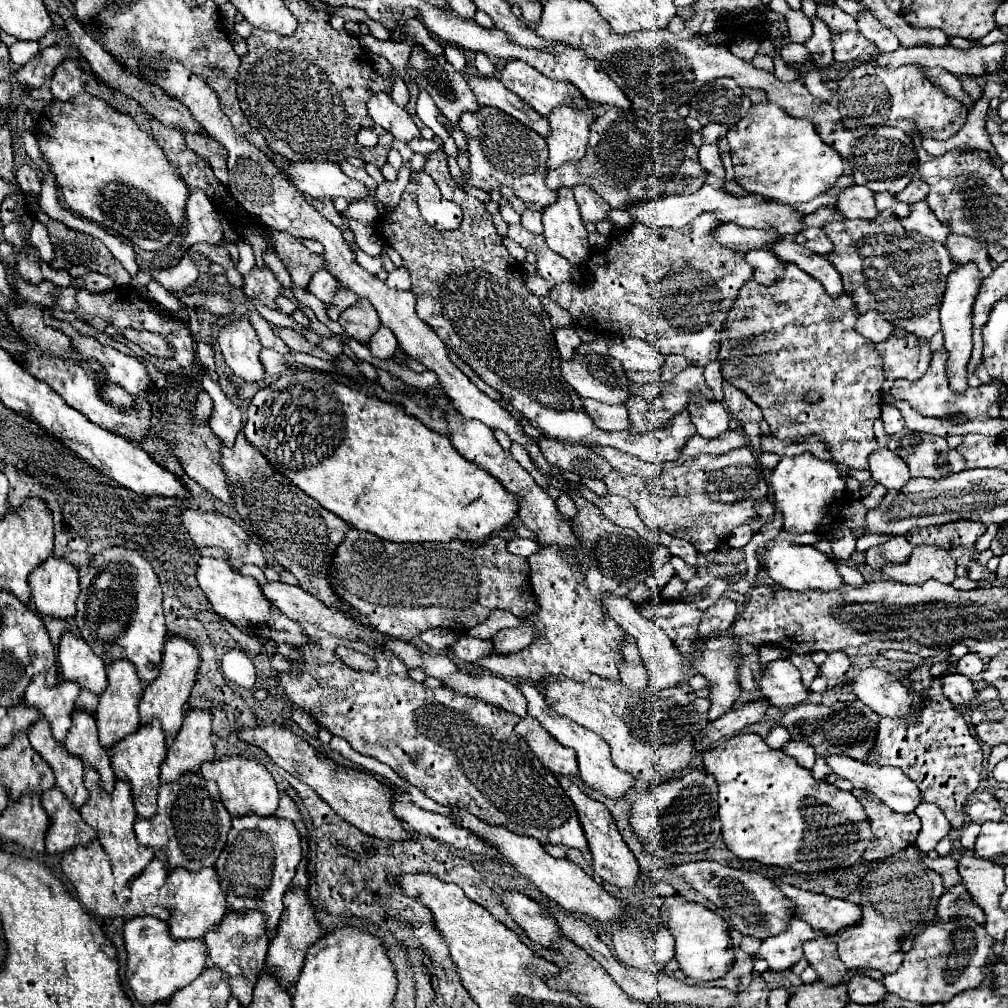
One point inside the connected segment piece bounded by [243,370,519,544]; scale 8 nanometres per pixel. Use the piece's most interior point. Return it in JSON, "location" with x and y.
{"location":[365,460]}

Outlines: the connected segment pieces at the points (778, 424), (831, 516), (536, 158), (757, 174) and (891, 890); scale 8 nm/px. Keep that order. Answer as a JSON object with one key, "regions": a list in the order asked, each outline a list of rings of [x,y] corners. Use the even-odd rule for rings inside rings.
{"regions":[[[[783,264],[783,280],[765,288],[755,280],[749,280],[741,286],[739,296],[733,308],[727,314],[723,330],[733,326],[735,322],[749,320],[755,328],[775,330],[761,336],[751,336],[747,342],[721,344],[719,362],[723,380],[743,390],[761,410],[771,428],[771,434],[779,440],[801,440],[809,434],[821,436],[835,458],[837,464],[847,468],[863,468],[867,470],[867,456],[877,450],[877,440],[873,434],[873,422],[881,416],[881,386],[885,382],[883,360],[875,350],[875,344],[853,330],[859,312],[853,308],[849,296],[841,294],[831,298],[823,286],[813,280],[809,274],[799,270],[795,264]],[[819,390],[823,400],[819,404],[805,402],[807,392]]],[[[809,452],[793,458],[781,458],[777,468],[771,472],[771,488],[777,506],[783,508],[783,530],[791,534],[817,534],[823,526],[833,524],[839,518],[847,492],[845,480],[839,476],[837,466],[819,460]]],[[[481,106],[477,114],[465,112],[459,122],[459,130],[465,132],[469,144],[469,172],[463,174],[463,180],[471,186],[477,186],[485,192],[493,188],[507,186],[513,194],[529,204],[547,208],[557,200],[557,192],[547,188],[547,142],[519,120],[507,116],[505,112],[489,106]]],[[[772,102],[752,104],[745,118],[729,128],[727,140],[733,156],[735,182],[747,192],[775,200],[779,204],[789,204],[789,206],[805,204],[815,196],[835,188],[837,180],[843,176],[843,158],[839,156],[839,152],[835,152],[829,144],[825,144],[819,138],[813,124],[809,120],[791,118]]],[[[887,858],[883,862],[871,862],[865,866],[863,884],[859,884],[857,890],[863,918],[857,926],[833,936],[839,958],[849,970],[873,968],[881,974],[891,974],[903,962],[899,936],[903,936],[903,932],[913,932],[921,922],[929,922],[935,918],[937,900],[943,894],[941,876],[929,870],[921,860],[911,862]]]]}

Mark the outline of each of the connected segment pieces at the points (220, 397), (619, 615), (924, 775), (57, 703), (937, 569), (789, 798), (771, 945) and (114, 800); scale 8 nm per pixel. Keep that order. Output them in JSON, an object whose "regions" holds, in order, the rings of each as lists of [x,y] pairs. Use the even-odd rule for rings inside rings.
{"regions":[[[[203,376],[201,388],[211,396],[213,400],[213,414],[209,418],[211,430],[227,444],[233,446],[235,436],[241,432],[241,412],[239,408],[223,394],[221,386],[213,382],[209,376]]],[[[605,596],[603,598],[603,604],[609,612],[609,616],[615,618],[615,622],[629,634],[637,640],[637,648],[639,648],[639,654],[647,666],[647,676],[649,676],[649,684],[647,684],[647,690],[651,694],[657,694],[665,688],[675,688],[675,686],[681,686],[685,682],[685,676],[683,676],[683,656],[679,654],[679,650],[675,648],[675,644],[671,642],[671,638],[661,630],[657,628],[651,620],[645,620],[639,612],[637,612],[637,606],[635,602],[631,602],[629,598],[621,598],[621,596]]],[[[933,678],[931,688],[927,692],[921,692],[921,696],[923,702],[921,702],[919,724],[907,724],[905,720],[897,720],[897,718],[879,720],[877,742],[869,762],[901,768],[919,786],[923,800],[937,804],[947,816],[949,824],[959,830],[965,824],[963,806],[981,782],[983,750],[981,744],[971,736],[965,718],[943,696],[939,678]],[[955,784],[957,784],[957,794],[953,790]]],[[[35,676],[25,692],[25,704],[37,708],[39,714],[49,720],[53,736],[59,744],[63,744],[67,730],[71,728],[71,712],[75,710],[79,690],[81,688],[71,682],[61,682],[53,688],[47,688],[45,678]]],[[[915,546],[907,564],[885,564],[883,576],[903,584],[923,584],[931,578],[951,584],[955,576],[955,560],[947,554],[947,550],[939,546]]],[[[737,734],[729,740],[725,740],[717,750],[709,750],[705,752],[703,756],[703,762],[705,762],[705,770],[709,774],[715,776],[717,784],[719,784],[719,818],[721,818],[721,826],[723,826],[723,840],[727,844],[727,848],[741,860],[757,860],[761,864],[769,864],[769,866],[779,866],[779,868],[797,868],[797,872],[809,872],[809,874],[815,874],[815,872],[831,872],[831,870],[839,870],[839,868],[849,868],[849,866],[855,866],[861,862],[861,856],[863,852],[871,846],[871,842],[875,840],[869,824],[867,824],[867,814],[863,814],[863,808],[859,806],[859,802],[855,802],[855,796],[851,792],[843,792],[839,790],[837,786],[833,784],[827,784],[825,780],[815,780],[811,770],[803,768],[797,764],[795,758],[787,756],[785,752],[781,750],[775,750],[775,748],[769,748],[765,744],[765,740],[757,734]]],[[[793,918],[787,932],[783,932],[779,936],[771,936],[761,942],[757,956],[767,960],[769,968],[773,972],[793,968],[803,958],[803,944],[807,940],[815,940],[817,934],[819,932],[815,932],[803,920]]],[[[89,764],[85,766],[85,786],[89,790],[89,800],[83,804],[83,808],[79,808],[83,820],[97,830],[97,840],[101,842],[101,846],[105,848],[105,852],[109,854],[111,862],[113,862],[113,876],[117,880],[115,890],[121,890],[127,882],[131,882],[135,876],[139,876],[139,872],[143,872],[147,868],[147,864],[153,860],[153,852],[151,848],[143,848],[133,832],[133,822],[137,818],[135,814],[135,806],[133,806],[133,792],[131,792],[131,784],[127,784],[125,780],[117,780],[113,792],[105,792],[103,784],[101,784],[101,776],[95,768],[91,768]]]]}

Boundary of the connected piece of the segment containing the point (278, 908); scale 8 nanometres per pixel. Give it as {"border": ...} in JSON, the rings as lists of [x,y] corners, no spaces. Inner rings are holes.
{"border":[[[253,812],[233,818],[229,840],[215,864],[221,878],[221,888],[227,892],[227,908],[233,912],[265,912],[269,936],[275,936],[275,928],[283,912],[283,896],[291,888],[299,860],[301,838],[291,820],[277,816],[257,816]]]}

